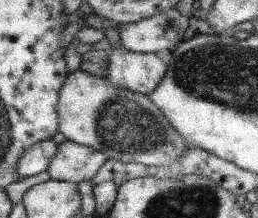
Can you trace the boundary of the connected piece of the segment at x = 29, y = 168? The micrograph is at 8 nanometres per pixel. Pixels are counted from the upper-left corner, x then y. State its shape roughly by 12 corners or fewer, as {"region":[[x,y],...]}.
{"region":[[44,139],[17,162],[20,179],[45,172],[57,139]]}

